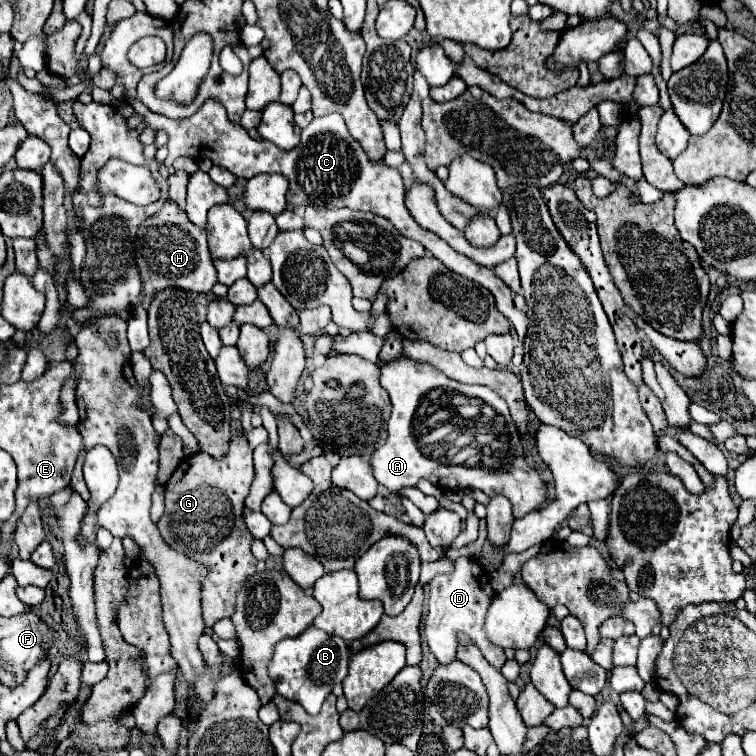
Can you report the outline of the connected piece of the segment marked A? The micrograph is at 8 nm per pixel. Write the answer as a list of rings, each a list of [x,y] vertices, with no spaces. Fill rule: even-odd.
[[[354,332],[350,336],[334,336],[334,350],[336,352],[344,352],[344,354],[358,354],[374,364],[380,366],[380,384],[382,388],[390,394],[390,402],[392,402],[392,416],[388,422],[388,440],[382,448],[376,450],[376,454],[372,454],[372,468],[374,468],[374,476],[380,484],[384,484],[390,492],[398,492],[402,488],[410,488],[416,486],[422,478],[430,480],[434,486],[442,488],[442,490],[466,490],[466,488],[478,488],[482,492],[486,492],[488,496],[506,496],[512,506],[514,506],[514,518],[522,518],[528,512],[540,508],[546,498],[548,498],[548,490],[544,480],[540,478],[540,474],[526,462],[524,450],[522,450],[522,440],[520,434],[510,418],[508,412],[508,404],[496,396],[494,390],[484,388],[484,386],[472,386],[472,384],[462,384],[456,382],[452,378],[448,378],[444,372],[440,372],[438,368],[430,366],[430,364],[422,364],[422,362],[414,362],[410,358],[400,358],[395,362],[380,362],[378,354],[382,348],[384,340],[380,336],[374,336],[370,332]],[[434,388],[444,388],[444,390],[454,390],[454,392],[462,392],[464,396],[474,396],[484,400],[488,406],[492,406],[498,414],[504,416],[506,420],[506,446],[504,450],[496,452],[496,468],[488,468],[488,466],[454,466],[454,464],[442,464],[440,460],[428,458],[426,454],[422,454],[422,450],[418,448],[416,436],[414,436],[414,416],[416,410],[420,406],[420,400]]]

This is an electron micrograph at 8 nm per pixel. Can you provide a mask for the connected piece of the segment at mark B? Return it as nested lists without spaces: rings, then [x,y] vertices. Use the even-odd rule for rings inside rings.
[[[310,626],[300,636],[286,638],[276,646],[274,658],[268,670],[270,670],[270,678],[274,680],[278,694],[282,694],[288,700],[300,702],[308,714],[316,714],[324,698],[348,674],[348,662],[350,662],[350,650],[342,638],[330,636]]]

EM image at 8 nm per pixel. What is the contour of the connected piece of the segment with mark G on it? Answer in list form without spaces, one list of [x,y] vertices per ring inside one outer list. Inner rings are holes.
[[[236,436],[232,438],[228,454],[220,460],[204,452],[184,458],[166,482],[166,508],[158,520],[158,528],[162,538],[172,548],[190,554],[210,568],[210,574],[202,584],[202,610],[206,626],[234,614],[236,594],[256,572],[256,558],[250,552],[254,536],[242,520],[244,498],[250,492],[252,480],[252,450],[244,436]]]

